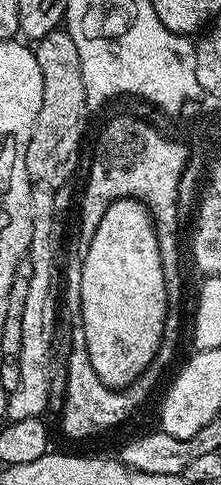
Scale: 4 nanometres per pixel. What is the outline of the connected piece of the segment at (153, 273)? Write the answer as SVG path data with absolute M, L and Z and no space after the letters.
M125 199L114 202L102 215L102 223L98 223L98 231L94 231L94 239L90 239L88 248L82 253L82 283L80 284L80 314L86 331L86 351L90 355L90 363L94 363L94 371L98 371L98 379L106 383L111 389L125 389L132 385L146 367L156 358L156 352L160 350L160 344L164 338L164 323L168 319L168 292L164 282L162 271L162 259L158 251L158 239L156 238L156 226L152 224L152 214L141 202L135 199Z

